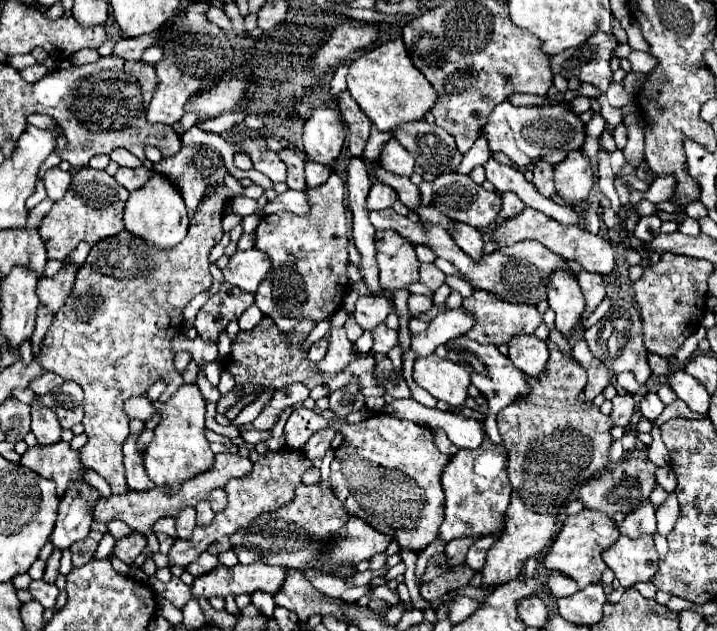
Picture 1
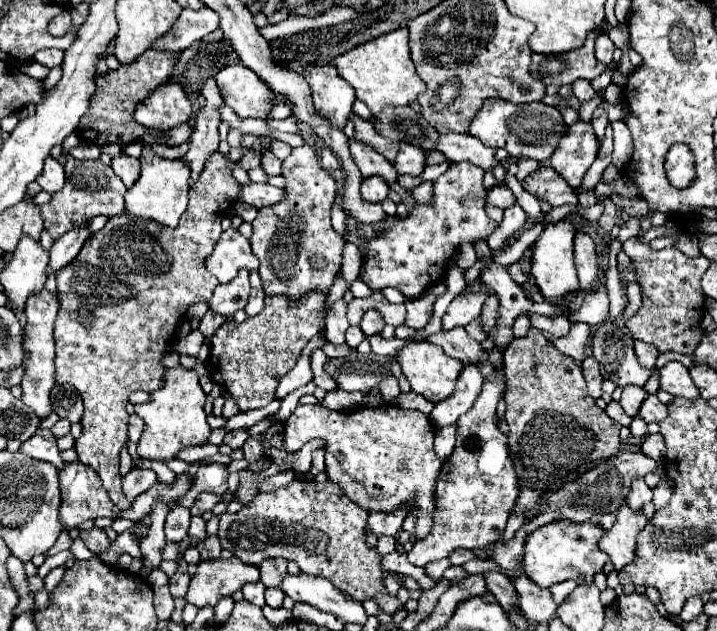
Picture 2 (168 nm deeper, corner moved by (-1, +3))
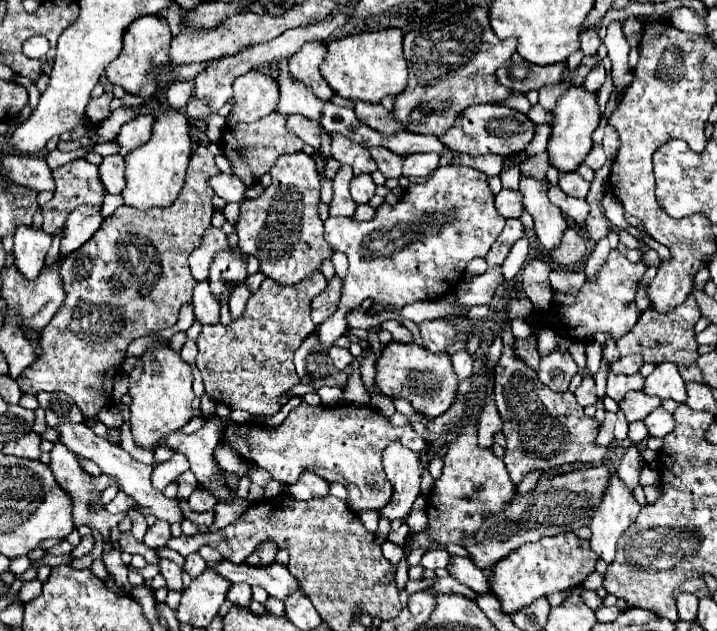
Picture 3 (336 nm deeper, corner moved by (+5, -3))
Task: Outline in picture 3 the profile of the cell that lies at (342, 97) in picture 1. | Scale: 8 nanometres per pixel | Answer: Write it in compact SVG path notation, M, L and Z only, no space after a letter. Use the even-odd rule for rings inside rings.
M372 147L368 149L372 159L378 163L378 169L384 177L400 177L402 175L402 157L388 151L386 147Z

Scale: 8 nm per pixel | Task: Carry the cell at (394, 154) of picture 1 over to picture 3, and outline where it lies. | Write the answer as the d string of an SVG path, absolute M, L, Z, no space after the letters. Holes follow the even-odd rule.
M416 153L416 155L404 155L404 177L424 177L430 171L438 167L438 153Z

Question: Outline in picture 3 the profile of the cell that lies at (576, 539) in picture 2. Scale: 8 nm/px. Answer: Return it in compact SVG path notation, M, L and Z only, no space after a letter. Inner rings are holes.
M574 531L560 533L554 537L544 537L536 543L526 543L512 551L508 559L502 559L494 567L494 579L490 581L492 593L500 599L502 611L508 615L520 611L522 607L530 605L532 601L546 597L554 591L566 591L578 587L590 573L594 573L598 557L590 549L586 539L580 539Z

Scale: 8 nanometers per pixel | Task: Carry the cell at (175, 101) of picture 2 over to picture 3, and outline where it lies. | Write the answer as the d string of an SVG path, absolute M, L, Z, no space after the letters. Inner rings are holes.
M140 115L134 121L124 123L120 129L120 135L116 139L120 143L120 155L128 155L132 149L144 145L150 139L154 121L156 119L152 115Z

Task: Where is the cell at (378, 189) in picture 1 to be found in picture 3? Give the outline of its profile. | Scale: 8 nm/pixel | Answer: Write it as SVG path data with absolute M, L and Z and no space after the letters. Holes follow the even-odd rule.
M356 175L350 183L350 193L352 193L354 203L362 205L362 203L368 203L374 197L376 185L374 185L370 175Z

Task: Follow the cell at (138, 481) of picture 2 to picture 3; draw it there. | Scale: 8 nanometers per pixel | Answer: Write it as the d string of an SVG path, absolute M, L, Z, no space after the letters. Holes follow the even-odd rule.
M118 491L118 495L106 505L106 511L108 513L122 513L122 511L126 511L130 507L134 507L134 499L130 495L124 495L122 491Z

